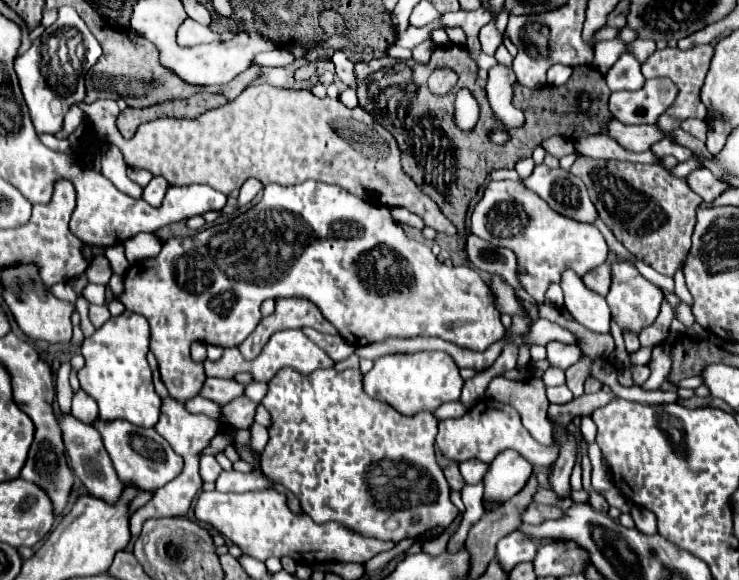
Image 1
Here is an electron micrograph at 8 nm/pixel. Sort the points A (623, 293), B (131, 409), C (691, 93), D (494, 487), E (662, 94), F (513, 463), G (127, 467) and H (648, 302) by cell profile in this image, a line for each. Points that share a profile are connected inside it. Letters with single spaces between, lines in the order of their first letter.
A H
B
C
D F
E
G

